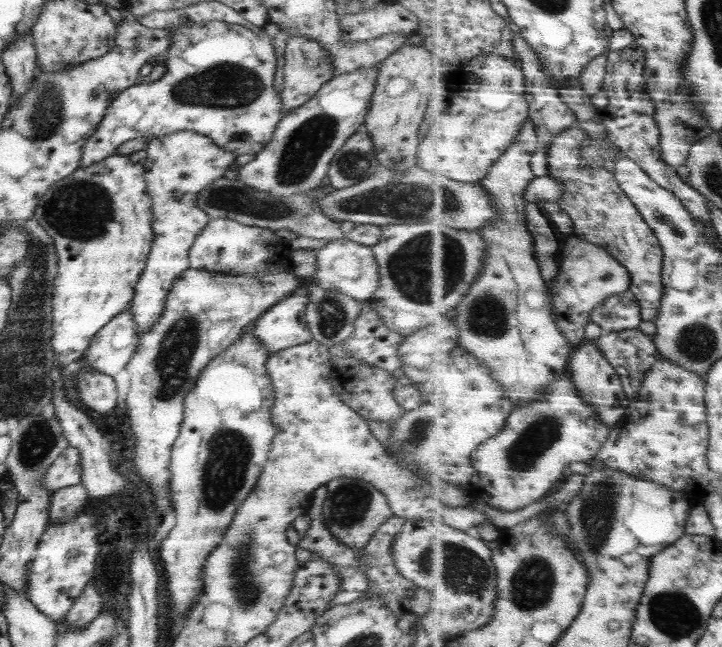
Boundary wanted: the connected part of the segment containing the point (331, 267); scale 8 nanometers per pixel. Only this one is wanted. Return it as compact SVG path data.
M345 237L327 243L316 250L317 284L324 290L337 290L358 301L368 301L379 285L378 264L371 247L347 240Z

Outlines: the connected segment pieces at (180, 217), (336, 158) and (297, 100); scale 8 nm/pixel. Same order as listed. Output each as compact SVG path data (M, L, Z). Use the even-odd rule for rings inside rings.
M179 130L164 136L153 138L146 144L144 151L143 175L146 177L146 186L150 194L150 208L152 208L152 239L151 251L148 256L144 271L134 287L129 309L136 323L136 333L148 333L152 329L152 324L156 324L162 311L164 310L165 298L169 295L172 283L178 275L190 268L189 250L194 244L196 236L202 232L209 222L209 216L196 207L198 192L207 187L214 180L224 177L227 172L232 172L230 166L234 164L237 155L229 150L223 150L216 146L207 136L202 136L194 130Z
M361 129L357 130L333 156L327 175L330 186L340 190L362 182L380 167L371 136Z
M288 34L285 46L285 63L284 65L284 86L279 91L279 97L282 101L283 113L288 114L293 108L298 108L306 101L310 101L311 98L318 92L318 89L330 80L333 74L333 64L331 63L331 56L327 54L327 50L315 40L307 38L303 34ZM312 58L318 58L318 60L324 60L324 68L318 66L316 70L308 70L306 68L306 60L312 60Z

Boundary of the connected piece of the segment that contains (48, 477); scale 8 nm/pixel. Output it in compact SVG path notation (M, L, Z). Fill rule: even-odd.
M73 446L66 447L63 454L58 456L47 469L41 482L49 492L53 493L59 488L80 484L82 469L79 464L78 449Z

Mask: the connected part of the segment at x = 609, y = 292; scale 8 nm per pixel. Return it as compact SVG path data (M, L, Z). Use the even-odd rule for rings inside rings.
M573 234L569 236L561 256L561 272L549 283L553 296L550 309L554 320L575 348L586 342L586 328L593 321L593 312L599 305L604 304L607 298L622 294L633 286L630 270L610 253L604 247Z

